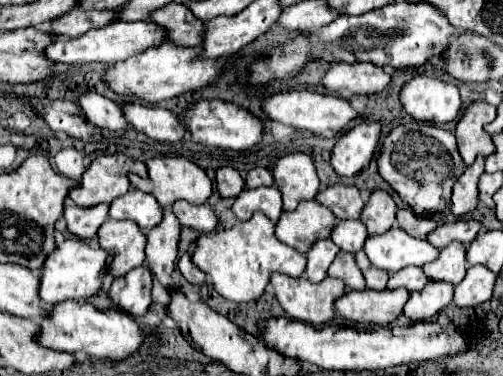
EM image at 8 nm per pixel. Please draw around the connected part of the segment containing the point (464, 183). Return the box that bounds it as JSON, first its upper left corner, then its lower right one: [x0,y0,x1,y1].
[451,156,483,216]

